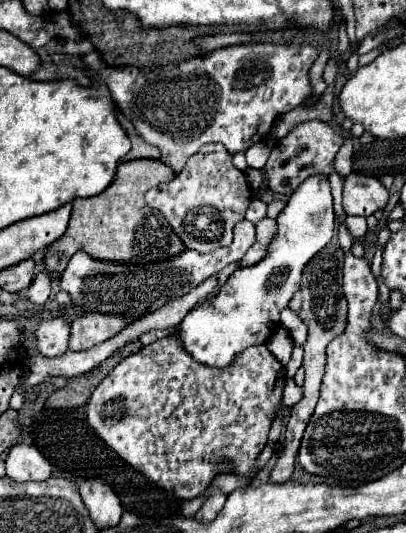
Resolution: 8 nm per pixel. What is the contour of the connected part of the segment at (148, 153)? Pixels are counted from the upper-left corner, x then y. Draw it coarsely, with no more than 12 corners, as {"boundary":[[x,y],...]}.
{"boundary":[[119,113],[131,151],[121,161],[159,159],[159,149],[145,143],[135,127]]}

